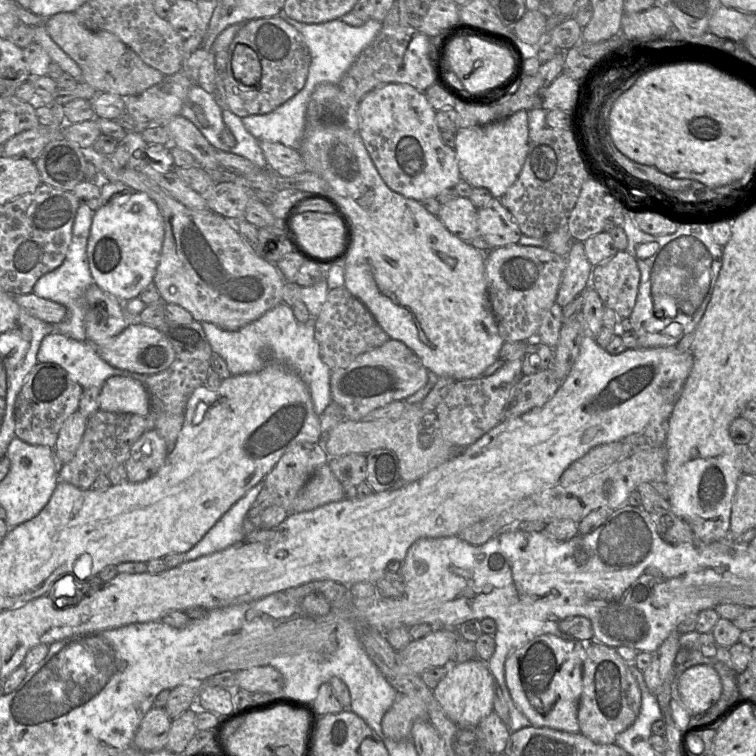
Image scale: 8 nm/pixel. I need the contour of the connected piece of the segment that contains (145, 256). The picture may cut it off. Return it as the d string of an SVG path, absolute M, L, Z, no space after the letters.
M133 192L113 199L96 210L92 219L87 258L94 283L120 301L138 298L153 283L163 240L163 217L147 194Z

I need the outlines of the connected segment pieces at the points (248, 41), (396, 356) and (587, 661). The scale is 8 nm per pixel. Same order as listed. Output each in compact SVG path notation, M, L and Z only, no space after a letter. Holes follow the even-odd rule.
M280 16L252 19L242 24L228 46L227 54L226 70L222 73L226 109L240 118L269 113L297 94L305 85L311 63L310 52L302 35ZM241 44L249 46L259 58L261 78L255 85L244 85L233 75L233 54Z
M388 339L382 346L356 357L347 367L331 372L332 401L344 409L348 419L361 421L377 408L394 401L405 401L427 384L429 374L430 372L423 365L421 359L408 346L399 340Z
M586 642L583 651L582 694L578 708L580 733L595 743L612 744L621 732L635 722L640 708L641 694L639 685L627 661L620 657L615 648L598 642Z

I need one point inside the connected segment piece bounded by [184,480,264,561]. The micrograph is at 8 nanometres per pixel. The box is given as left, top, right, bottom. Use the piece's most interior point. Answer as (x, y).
(228, 530)

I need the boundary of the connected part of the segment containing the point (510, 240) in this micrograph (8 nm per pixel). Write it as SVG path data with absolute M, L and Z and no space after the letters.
M493 198L485 208L478 209L477 224L480 235L490 249L518 244L521 230L500 199Z

